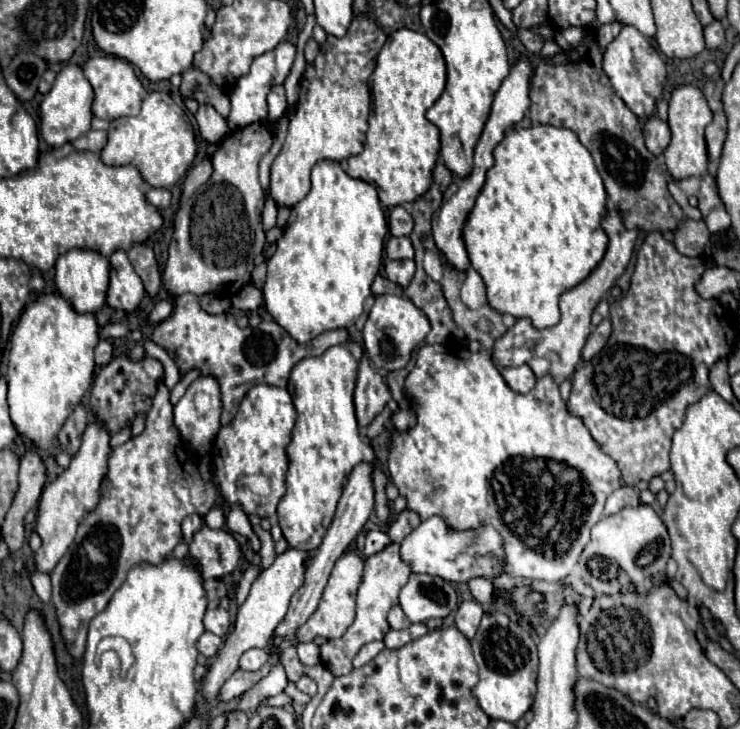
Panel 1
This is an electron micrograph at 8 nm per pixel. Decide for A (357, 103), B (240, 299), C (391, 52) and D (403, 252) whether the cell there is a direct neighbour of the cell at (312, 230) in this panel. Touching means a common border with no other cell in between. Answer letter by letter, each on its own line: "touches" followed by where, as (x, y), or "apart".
A: touches (310, 174)
B: touches (262, 299)
C: touches (367, 182)
D: touches (384, 246)

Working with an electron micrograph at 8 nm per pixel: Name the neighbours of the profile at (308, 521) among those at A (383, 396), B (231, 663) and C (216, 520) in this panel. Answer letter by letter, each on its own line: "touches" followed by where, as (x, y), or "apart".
A: touches (353, 395)
B: touches (302, 551)
C: apart

